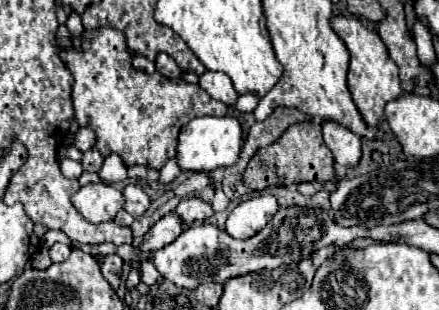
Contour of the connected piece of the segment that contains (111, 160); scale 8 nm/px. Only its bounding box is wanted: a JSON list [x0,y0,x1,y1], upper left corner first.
[98,152,128,184]

